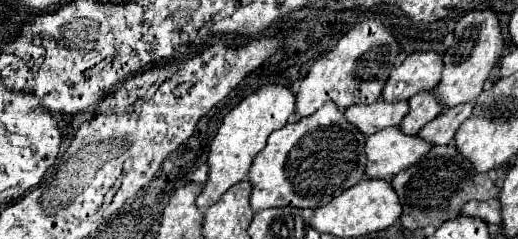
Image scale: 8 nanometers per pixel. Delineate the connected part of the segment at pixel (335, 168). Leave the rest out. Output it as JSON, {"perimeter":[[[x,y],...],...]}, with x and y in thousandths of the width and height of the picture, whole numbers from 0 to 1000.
{"perimeter":[[[627,427],[608,477],[523,552],[515,611],[500,636],[481,720],[481,762],[488,770],[485,870],[492,887],[531,862],[612,879],[639,845],[705,736],[705,594],[708,569],[693,552],[643,427]]]}

